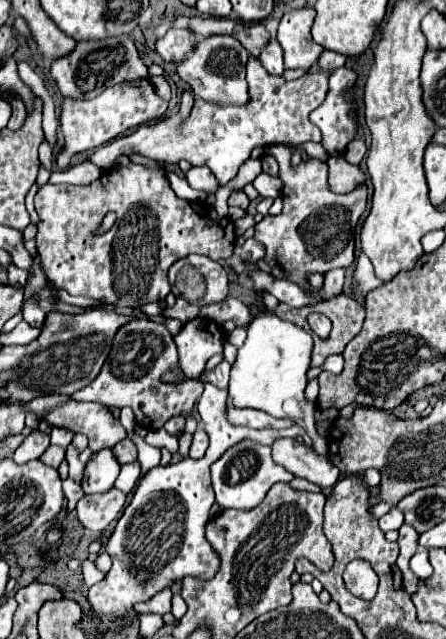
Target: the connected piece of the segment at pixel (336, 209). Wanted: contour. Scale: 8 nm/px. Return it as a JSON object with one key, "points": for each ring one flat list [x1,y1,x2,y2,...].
{"points":[[268,146,266,152,272,152,276,162,280,164,280,180,284,182,282,200,284,210,280,216,272,216,256,224,254,238,266,246,264,260,272,266,272,274,276,278,288,278,292,282,306,284,306,274,312,270,332,270,332,268,348,268,354,262,354,228,360,216,366,210,366,188,360,186,350,194,334,194,326,186,326,164,322,160,304,160,298,166,292,166,292,148,288,146]]}

